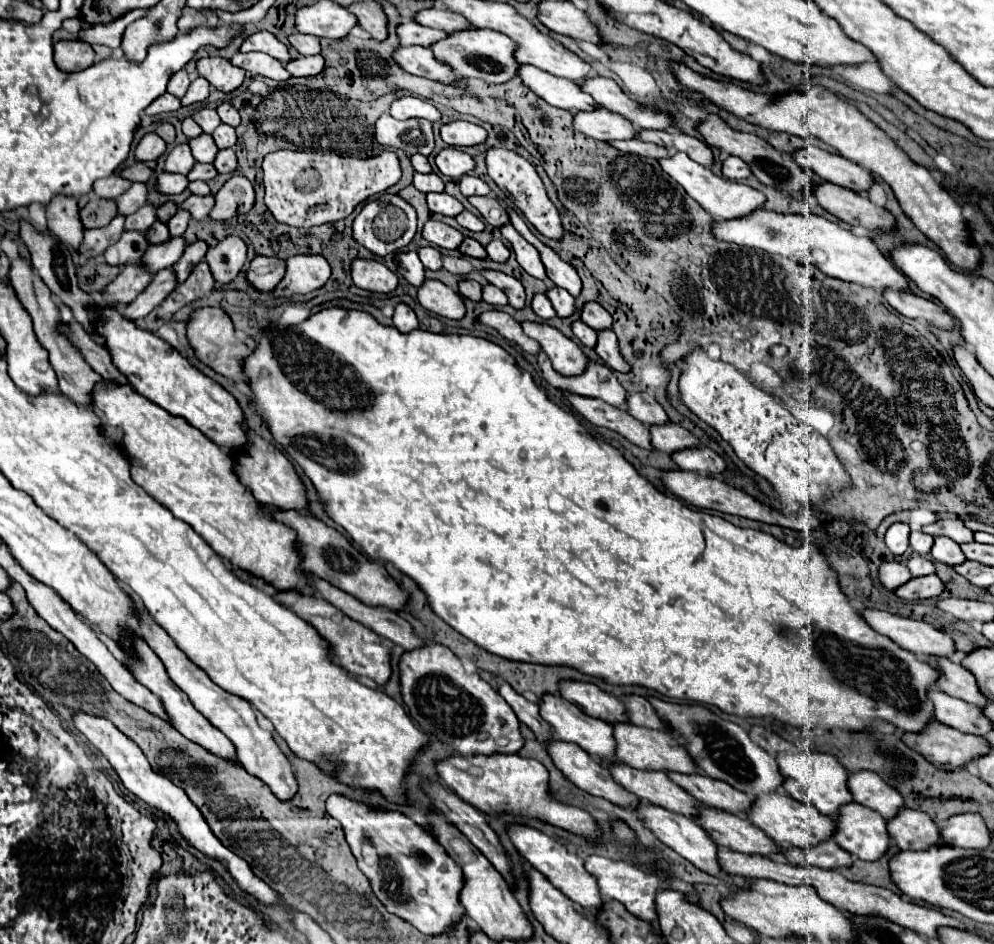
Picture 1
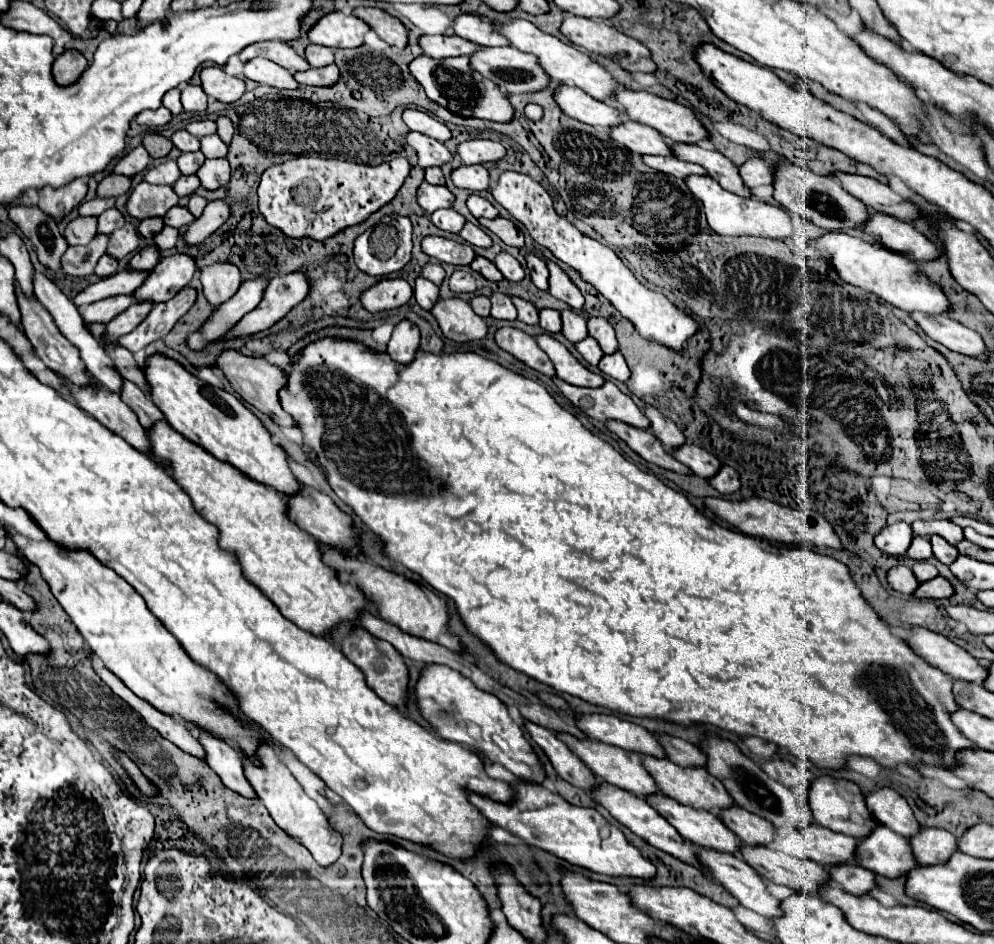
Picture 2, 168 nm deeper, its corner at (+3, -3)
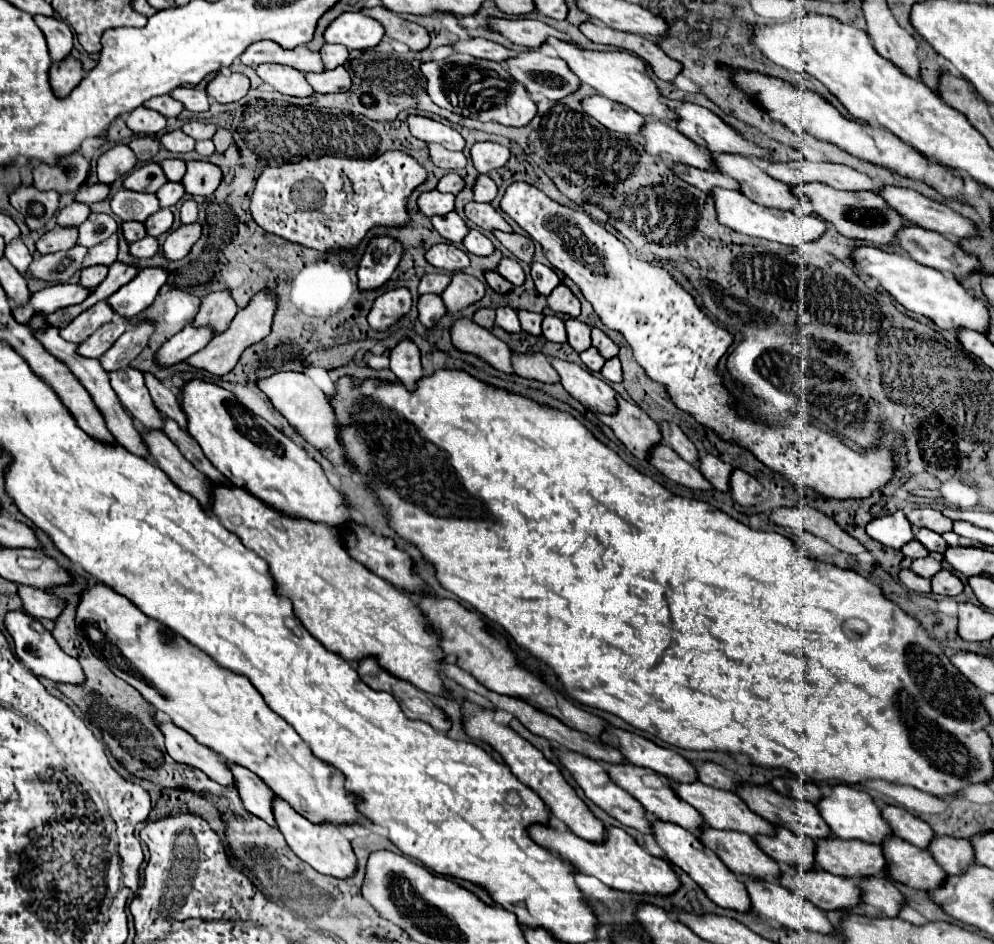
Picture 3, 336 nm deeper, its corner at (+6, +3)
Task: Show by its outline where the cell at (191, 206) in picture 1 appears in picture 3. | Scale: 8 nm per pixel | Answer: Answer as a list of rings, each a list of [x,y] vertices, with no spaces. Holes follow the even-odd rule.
[[[162,208],[162,210],[158,210],[156,214],[152,214],[152,216],[144,222],[144,226],[146,226],[146,234],[148,234],[148,236],[158,238],[158,236],[162,236],[164,232],[168,232],[168,230],[172,228],[172,212],[170,212],[168,208]]]

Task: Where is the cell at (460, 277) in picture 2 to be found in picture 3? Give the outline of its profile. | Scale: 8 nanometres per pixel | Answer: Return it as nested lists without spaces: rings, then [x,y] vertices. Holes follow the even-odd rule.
[[[462,272],[454,274],[450,286],[442,292],[444,308],[450,314],[456,314],[456,312],[472,306],[474,302],[478,302],[482,298],[484,298],[484,284],[478,278],[462,274]]]

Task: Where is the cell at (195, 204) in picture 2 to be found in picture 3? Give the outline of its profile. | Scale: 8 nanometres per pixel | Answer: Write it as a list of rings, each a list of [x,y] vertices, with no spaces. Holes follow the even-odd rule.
[[[186,200],[180,208],[180,222],[182,224],[194,224],[198,214],[198,204],[194,200]]]

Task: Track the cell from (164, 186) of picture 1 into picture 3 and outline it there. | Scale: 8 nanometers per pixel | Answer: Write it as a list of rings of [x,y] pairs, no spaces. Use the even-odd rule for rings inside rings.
[[[118,190],[112,198],[112,212],[120,220],[144,222],[150,214],[158,212],[160,204],[154,194],[142,194],[132,190]]]

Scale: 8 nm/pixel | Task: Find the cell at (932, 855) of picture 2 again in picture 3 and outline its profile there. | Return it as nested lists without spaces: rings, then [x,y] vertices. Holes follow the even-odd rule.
[[[938,836],[932,840],[928,850],[936,858],[936,862],[946,870],[948,876],[964,874],[964,870],[968,870],[968,866],[976,862],[970,840]]]

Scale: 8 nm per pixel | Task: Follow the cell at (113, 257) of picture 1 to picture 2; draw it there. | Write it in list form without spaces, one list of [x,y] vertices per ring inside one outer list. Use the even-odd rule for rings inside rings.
[[[101,256],[101,260],[97,262],[97,268],[95,268],[95,274],[97,276],[113,276],[119,268],[119,262],[113,258],[113,256]]]

